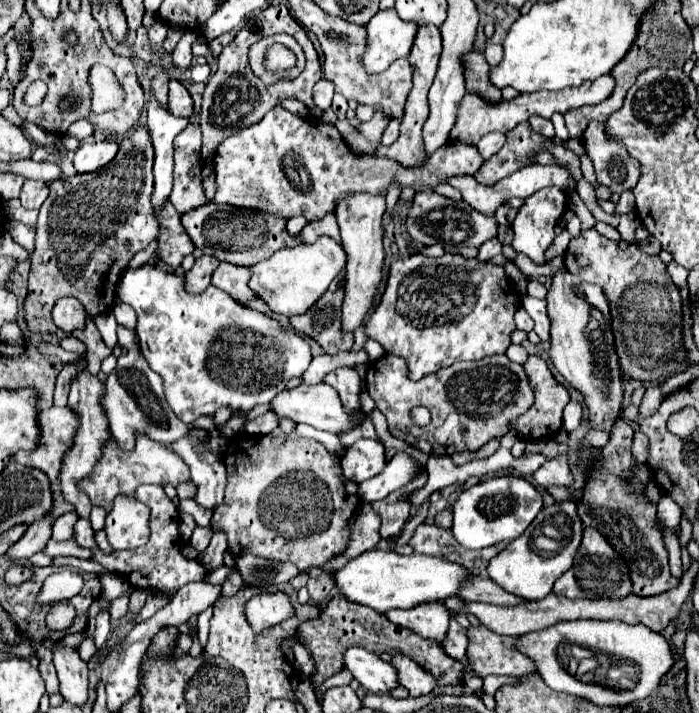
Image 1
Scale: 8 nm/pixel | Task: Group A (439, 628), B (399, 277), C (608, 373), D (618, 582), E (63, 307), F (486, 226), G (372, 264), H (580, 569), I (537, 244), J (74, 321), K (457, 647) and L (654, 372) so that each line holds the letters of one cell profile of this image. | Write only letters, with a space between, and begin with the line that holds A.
A
B
C
D H
E J
F
G
I
K
L

